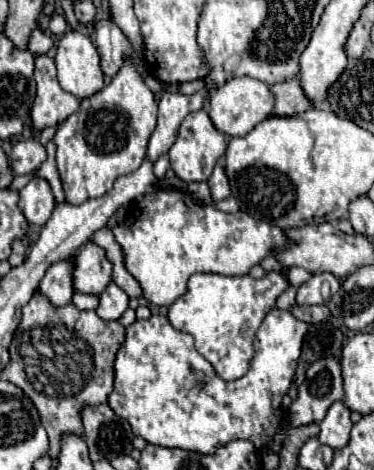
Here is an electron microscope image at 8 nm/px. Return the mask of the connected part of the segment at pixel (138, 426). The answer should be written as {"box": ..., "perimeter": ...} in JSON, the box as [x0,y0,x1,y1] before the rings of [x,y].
{"box":[109,307,307,453],"perimeter":[[[277,307],[271,309],[257,331],[255,357],[247,375],[235,381],[223,381],[217,377],[211,363],[195,351],[193,337],[189,333],[173,329],[165,315],[137,319],[133,325],[127,327],[125,341],[115,357],[115,387],[109,395],[109,405],[119,417],[129,421],[135,435],[143,437],[147,443],[153,445],[179,447],[197,453],[215,453],[217,445],[247,439],[257,449],[261,449],[269,445],[271,435],[275,435],[285,421],[285,409],[281,405],[281,399],[289,391],[289,385],[293,381],[305,331],[307,323],[295,319],[291,313]]]}

